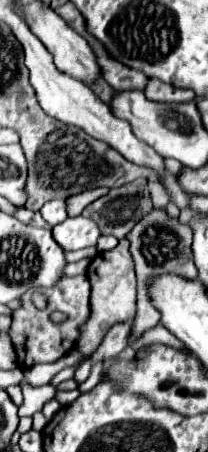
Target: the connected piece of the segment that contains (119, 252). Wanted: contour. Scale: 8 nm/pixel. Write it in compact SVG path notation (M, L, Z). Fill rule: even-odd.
M120 240L116 248L108 252L100 252L88 266L86 276L90 280L90 316L88 320L80 326L80 336L76 340L76 350L80 354L92 354L110 326L116 322L126 322L136 316L136 272L132 264L132 256L128 252L128 240Z

